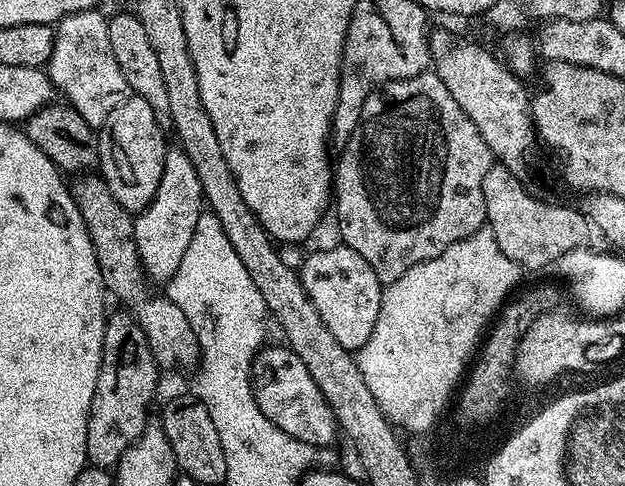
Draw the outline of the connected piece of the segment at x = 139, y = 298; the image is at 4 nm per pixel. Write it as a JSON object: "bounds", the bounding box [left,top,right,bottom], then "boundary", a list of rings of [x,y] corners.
{"bounds":[73,175,200,370],"boundary":[[[78,175],[73,181],[74,202],[92,239],[92,251],[96,251],[100,279],[107,294],[111,298],[119,297],[126,304],[123,306],[132,310],[138,325],[144,331],[146,342],[150,344],[150,350],[154,352],[155,361],[163,370],[190,368],[193,370],[200,361],[198,336],[192,323],[188,323],[188,315],[184,315],[184,311],[180,311],[176,303],[172,303],[170,298],[161,292],[150,293],[151,286],[142,269],[140,255],[136,251],[134,217],[118,202],[116,195],[112,195],[101,175]]]}

